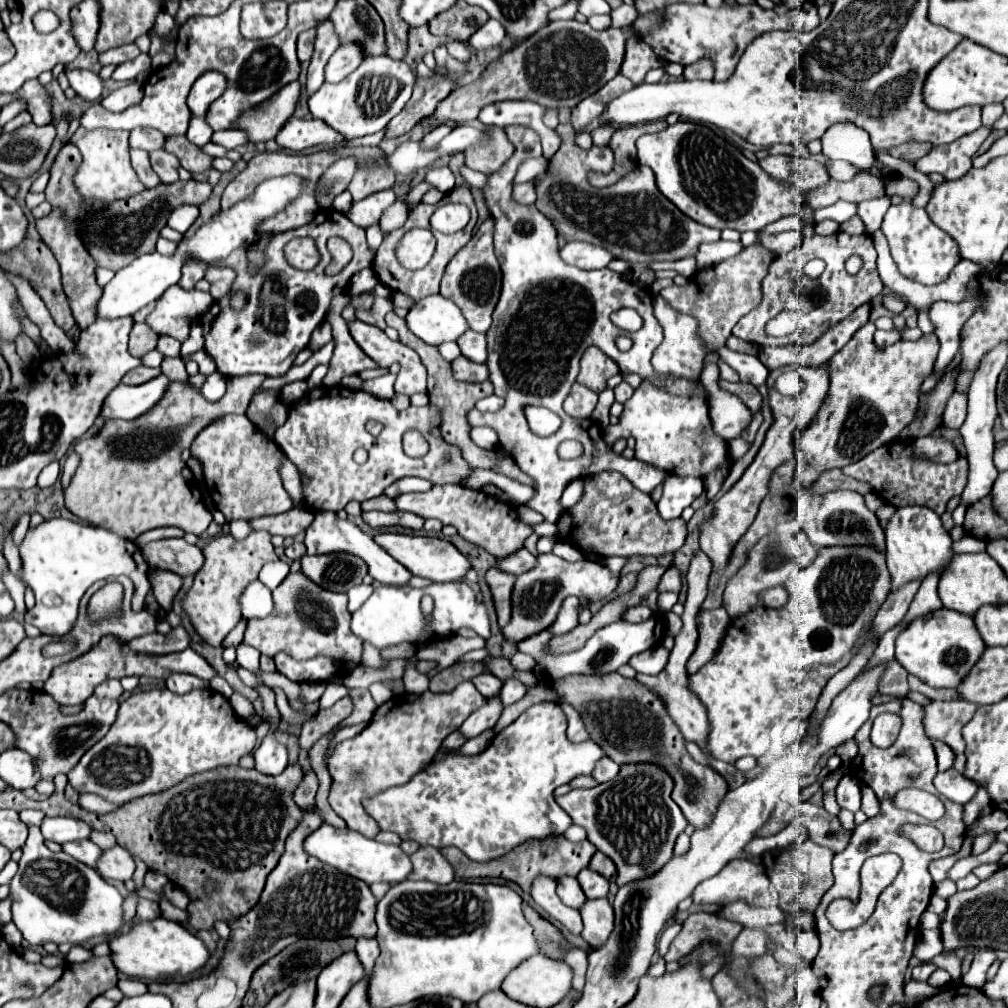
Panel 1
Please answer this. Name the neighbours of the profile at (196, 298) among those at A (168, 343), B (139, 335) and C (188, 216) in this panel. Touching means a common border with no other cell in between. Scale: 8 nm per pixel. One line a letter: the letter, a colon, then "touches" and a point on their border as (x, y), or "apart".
A: touches (172, 336)
B: touches (151, 327)
C: apart

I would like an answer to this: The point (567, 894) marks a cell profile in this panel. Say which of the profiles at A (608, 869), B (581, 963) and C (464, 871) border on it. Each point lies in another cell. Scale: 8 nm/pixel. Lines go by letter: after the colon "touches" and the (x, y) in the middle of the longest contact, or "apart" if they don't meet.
A: apart
B: apart
C: touches (566, 875)

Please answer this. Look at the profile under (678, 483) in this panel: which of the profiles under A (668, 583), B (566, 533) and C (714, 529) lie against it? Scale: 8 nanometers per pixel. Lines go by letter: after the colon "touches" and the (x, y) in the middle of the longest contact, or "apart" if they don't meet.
A: apart
B: touches (662, 517)
C: apart

